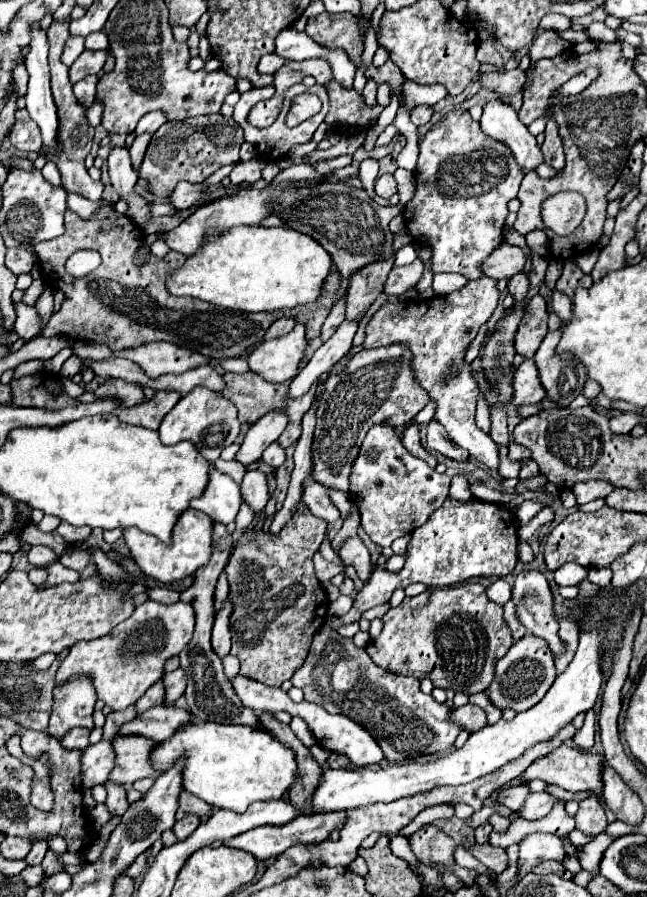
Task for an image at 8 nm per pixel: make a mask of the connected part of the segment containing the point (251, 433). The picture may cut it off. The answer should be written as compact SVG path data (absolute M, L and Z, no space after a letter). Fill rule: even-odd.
M270 411L266 413L262 419L258 419L246 433L242 445L240 445L240 451L236 455L236 459L242 463L242 465L250 465L254 463L256 459L262 457L262 451L274 443L282 431L286 429L288 425L288 417L280 411Z

